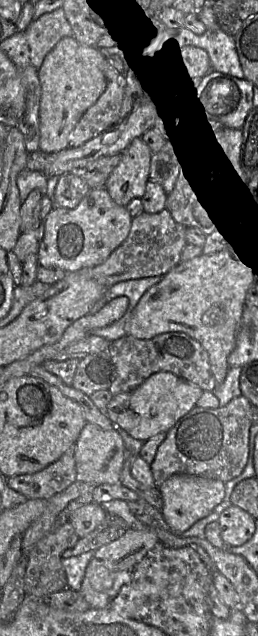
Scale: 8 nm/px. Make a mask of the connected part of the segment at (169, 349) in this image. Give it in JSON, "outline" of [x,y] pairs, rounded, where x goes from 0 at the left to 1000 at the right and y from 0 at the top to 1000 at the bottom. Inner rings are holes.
{"outline":[[[643,522],[581,533],[535,533],[488,525],[430,538],[419,553],[450,580],[450,594],[422,610],[434,623],[523,612],[609,585],[663,585],[767,605],[787,615],[826,616],[841,605],[802,552],[709,522]]]}

